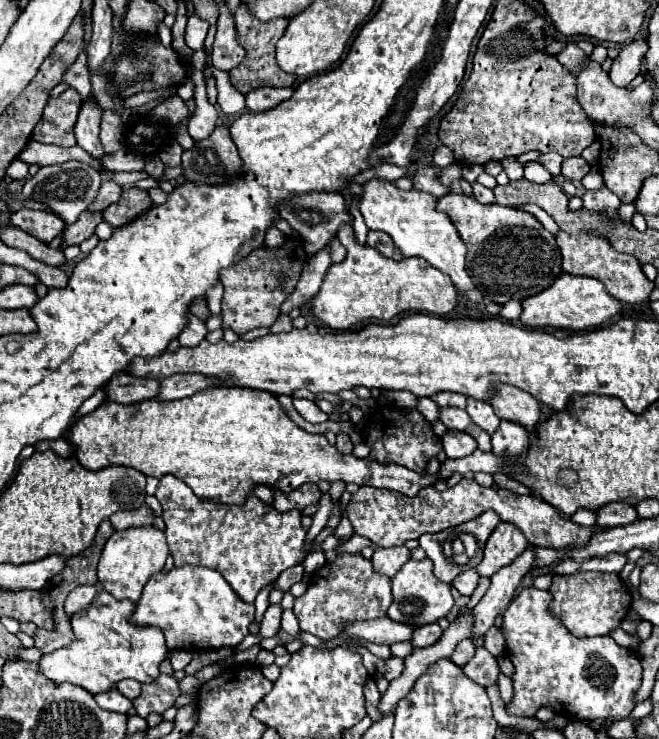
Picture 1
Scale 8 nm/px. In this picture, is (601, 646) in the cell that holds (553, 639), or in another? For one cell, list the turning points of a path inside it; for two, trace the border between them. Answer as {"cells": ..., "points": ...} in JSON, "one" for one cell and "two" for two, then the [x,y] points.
{"cells":"one","points":[[560,636],[563,648]]}

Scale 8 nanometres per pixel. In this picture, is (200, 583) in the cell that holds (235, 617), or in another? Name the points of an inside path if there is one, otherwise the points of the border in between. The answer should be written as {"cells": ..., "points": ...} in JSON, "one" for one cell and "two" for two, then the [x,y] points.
{"cells":"one","points":[[212,606]]}

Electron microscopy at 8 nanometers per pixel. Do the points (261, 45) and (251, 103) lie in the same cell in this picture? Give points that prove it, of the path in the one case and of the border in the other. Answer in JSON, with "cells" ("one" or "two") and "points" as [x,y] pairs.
{"cells":"two","points":[[245,96],[255,88],[282,88],[292,86]]}

